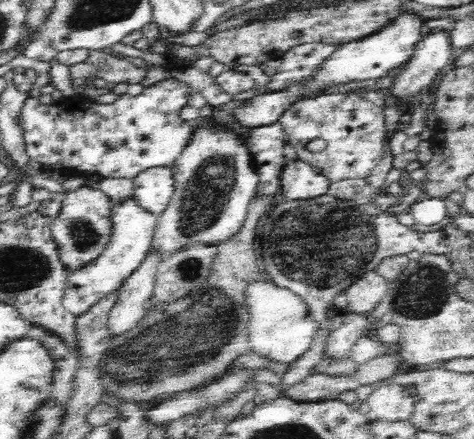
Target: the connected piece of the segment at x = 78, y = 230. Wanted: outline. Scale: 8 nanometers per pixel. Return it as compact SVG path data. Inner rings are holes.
M95 187L82 188L66 196L58 219L52 225L52 232L58 244L60 260L68 270L83 269L86 265L96 261L108 249L108 243L114 233L112 221L110 221L111 208L110 200L104 195L104 192Z

